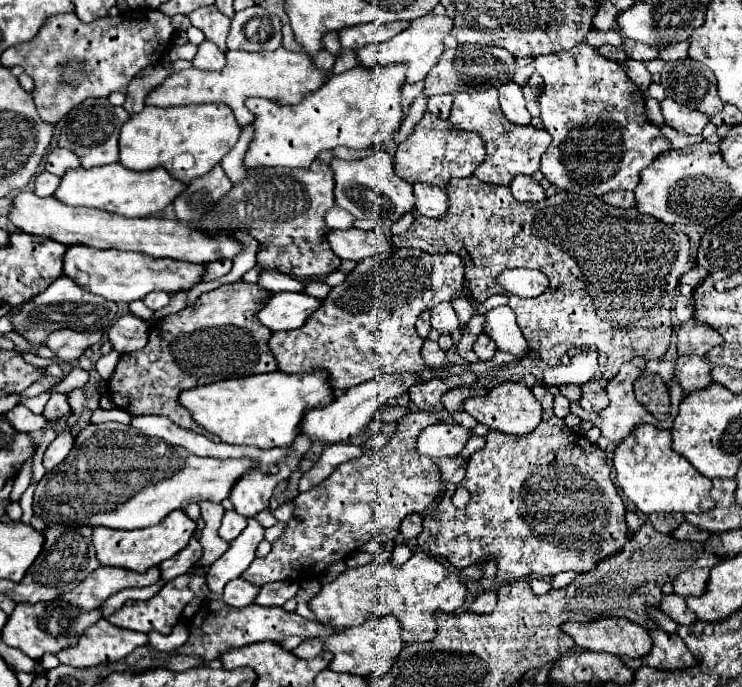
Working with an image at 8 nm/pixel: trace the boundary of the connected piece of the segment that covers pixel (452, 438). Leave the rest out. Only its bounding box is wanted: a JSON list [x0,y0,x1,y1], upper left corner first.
[418,422,472,458]

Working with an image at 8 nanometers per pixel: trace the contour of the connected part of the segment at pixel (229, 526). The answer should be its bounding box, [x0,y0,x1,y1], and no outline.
[218,510,246,542]

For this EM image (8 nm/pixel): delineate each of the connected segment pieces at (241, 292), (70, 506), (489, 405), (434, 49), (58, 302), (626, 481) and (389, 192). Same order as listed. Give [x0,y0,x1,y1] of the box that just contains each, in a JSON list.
[[108,278,278,440],[32,422,258,530],[464,382,542,436],[358,14,454,82],[12,276,118,346],[614,424,714,514],[334,146,414,222]]

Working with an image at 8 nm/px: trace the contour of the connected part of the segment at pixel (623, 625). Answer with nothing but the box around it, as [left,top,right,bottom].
[562,618,652,658]

